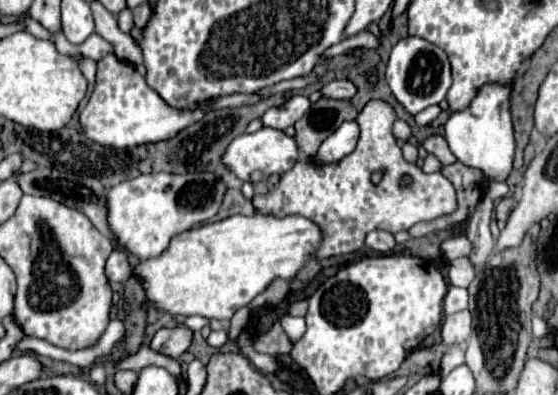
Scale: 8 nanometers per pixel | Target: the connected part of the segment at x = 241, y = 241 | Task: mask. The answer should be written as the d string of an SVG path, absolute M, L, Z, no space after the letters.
M256 211L254 215L232 215L216 223L206 223L202 227L188 229L176 235L170 247L156 259L146 259L136 267L136 275L142 279L148 301L158 309L172 315L202 315L208 319L230 319L238 309L254 301L274 279L292 281L306 263L314 257L324 241L322 229L314 225L308 217L286 215L274 217Z

